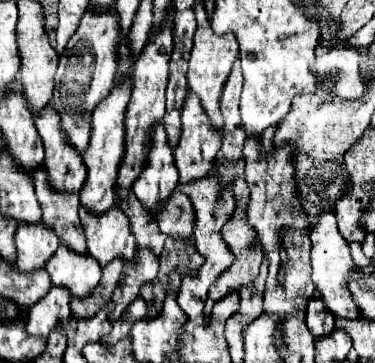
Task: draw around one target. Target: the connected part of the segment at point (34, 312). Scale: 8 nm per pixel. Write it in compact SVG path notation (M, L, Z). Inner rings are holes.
M52 286L50 292L42 300L34 302L28 308L28 316L26 316L28 332L48 336L52 326L58 326L60 322L71 328L77 325L78 321L70 310L70 296L72 294L68 288Z

